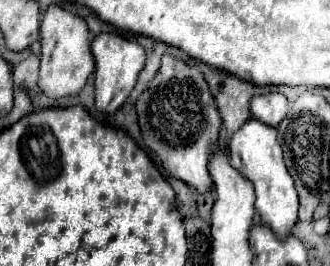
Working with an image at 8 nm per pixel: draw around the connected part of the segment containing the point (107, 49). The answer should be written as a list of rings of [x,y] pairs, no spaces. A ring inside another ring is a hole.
[[[107,32],[95,36],[95,40],[91,42],[91,50],[95,56],[95,106],[97,110],[111,114],[125,102],[125,98],[133,90],[137,74],[145,64],[145,50],[139,44],[125,40],[123,36],[111,36]]]

